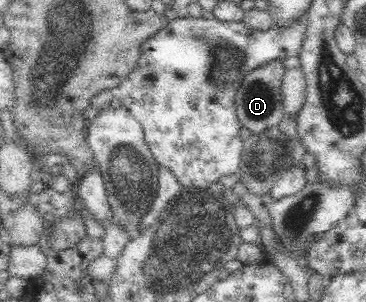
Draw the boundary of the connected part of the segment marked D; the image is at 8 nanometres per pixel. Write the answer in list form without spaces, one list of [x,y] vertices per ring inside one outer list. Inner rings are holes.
[[[278,59],[258,66],[243,77],[234,99],[237,121],[241,128],[249,130],[251,134],[261,134],[269,128],[279,126],[284,117],[283,107],[281,107],[281,95],[285,71],[286,68],[281,63],[281,59]]]

